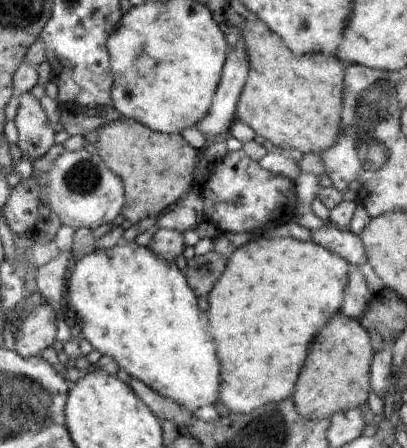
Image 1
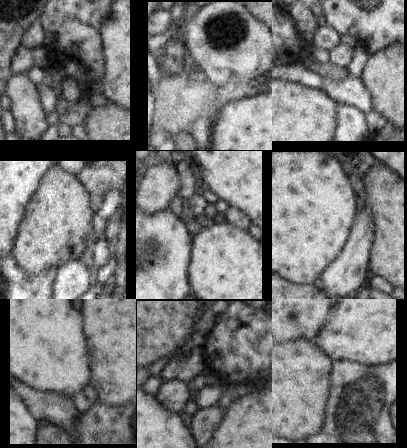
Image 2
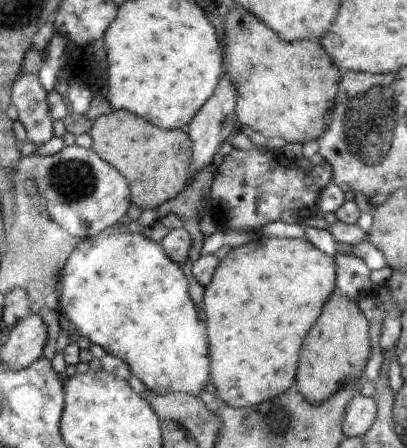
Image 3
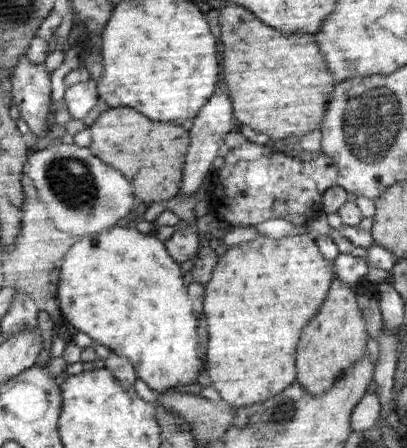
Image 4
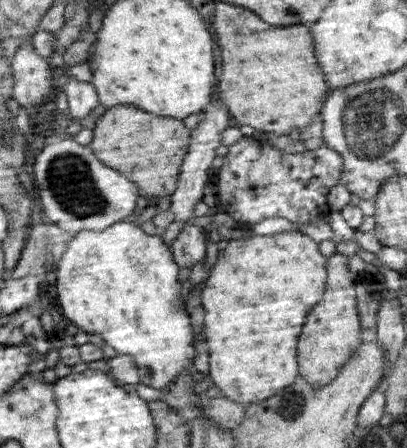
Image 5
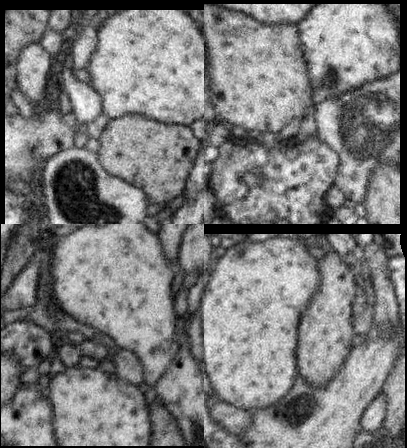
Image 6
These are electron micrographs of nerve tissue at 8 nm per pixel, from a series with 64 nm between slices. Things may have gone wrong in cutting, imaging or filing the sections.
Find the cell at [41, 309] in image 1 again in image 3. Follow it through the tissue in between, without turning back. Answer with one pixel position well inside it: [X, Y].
[28, 345]

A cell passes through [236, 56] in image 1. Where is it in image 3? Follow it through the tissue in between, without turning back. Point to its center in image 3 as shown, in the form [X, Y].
[217, 123]

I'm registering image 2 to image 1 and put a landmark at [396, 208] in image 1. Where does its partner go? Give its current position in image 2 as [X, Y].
[392, 50]

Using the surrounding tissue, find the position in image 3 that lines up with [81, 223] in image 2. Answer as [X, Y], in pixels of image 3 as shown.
[362, 361]

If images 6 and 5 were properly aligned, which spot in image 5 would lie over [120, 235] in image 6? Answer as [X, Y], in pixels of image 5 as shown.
[120, 237]

